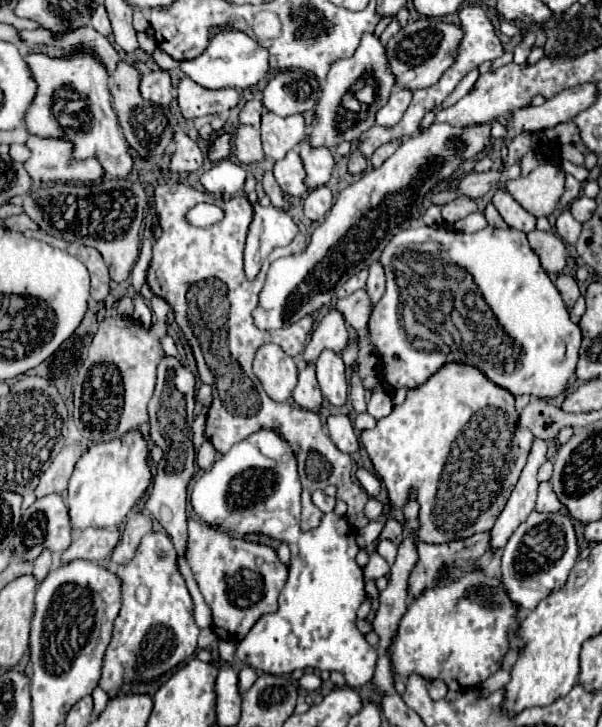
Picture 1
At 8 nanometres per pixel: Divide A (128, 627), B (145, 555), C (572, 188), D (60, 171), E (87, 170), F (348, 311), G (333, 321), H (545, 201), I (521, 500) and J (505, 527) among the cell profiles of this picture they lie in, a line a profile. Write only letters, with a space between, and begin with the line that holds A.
A B
C
D E
F
G
H
I J

